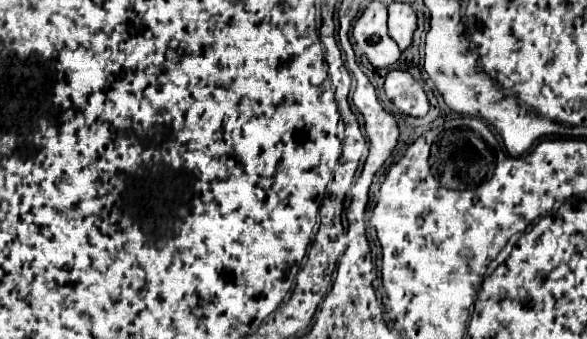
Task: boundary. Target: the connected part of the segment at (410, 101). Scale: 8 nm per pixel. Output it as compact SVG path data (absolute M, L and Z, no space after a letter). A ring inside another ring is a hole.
M402 70L388 72L384 82L384 92L392 104L396 104L408 116L426 116L428 114L428 98L422 86Z

